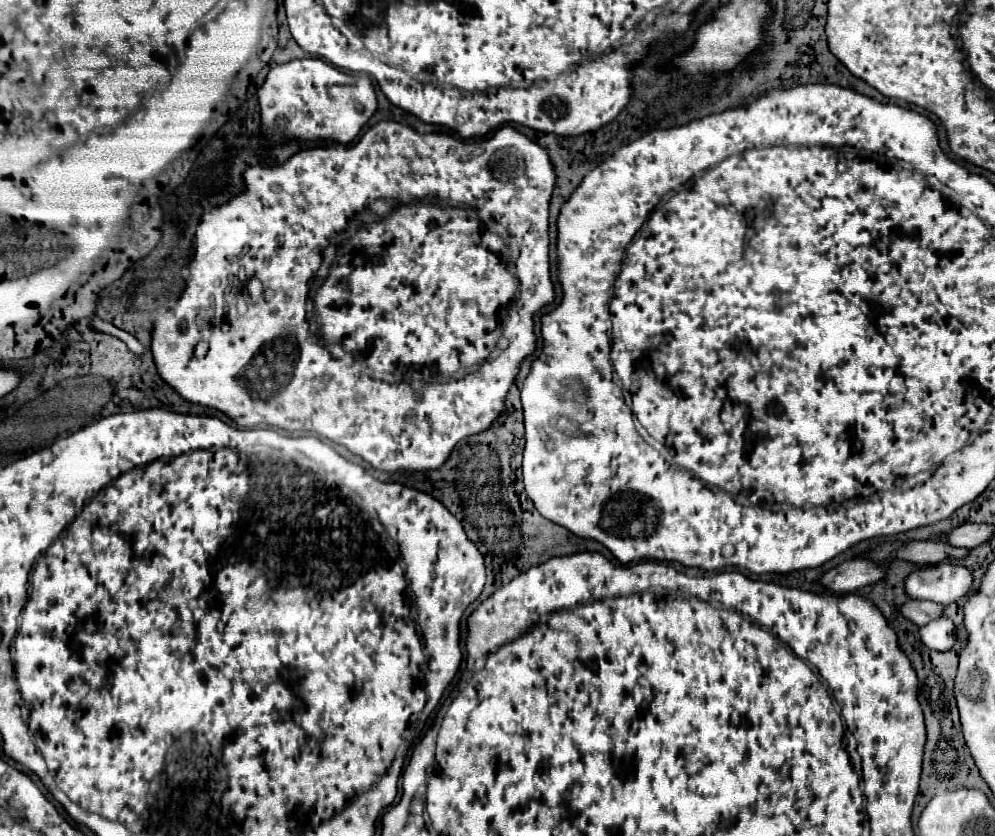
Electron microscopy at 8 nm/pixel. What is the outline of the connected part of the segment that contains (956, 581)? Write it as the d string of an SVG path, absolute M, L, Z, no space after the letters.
M939 562L933 566L921 566L913 570L905 578L903 588L909 598L931 600L945 606L967 596L971 584L971 572L965 566Z

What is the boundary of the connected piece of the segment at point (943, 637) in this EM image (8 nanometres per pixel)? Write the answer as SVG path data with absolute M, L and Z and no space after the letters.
M935 618L929 624L919 628L919 636L921 642L931 648L931 650L939 650L945 652L955 644L955 632L953 632L953 622L949 618Z

